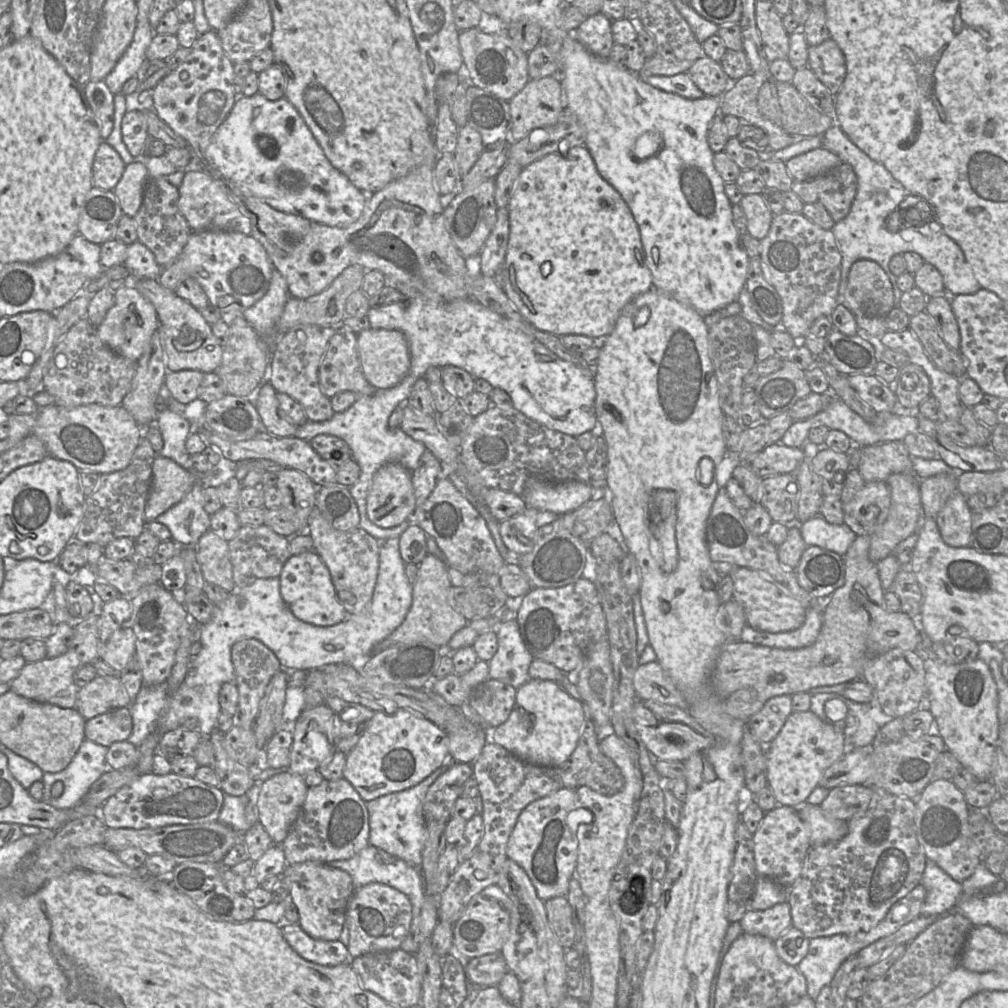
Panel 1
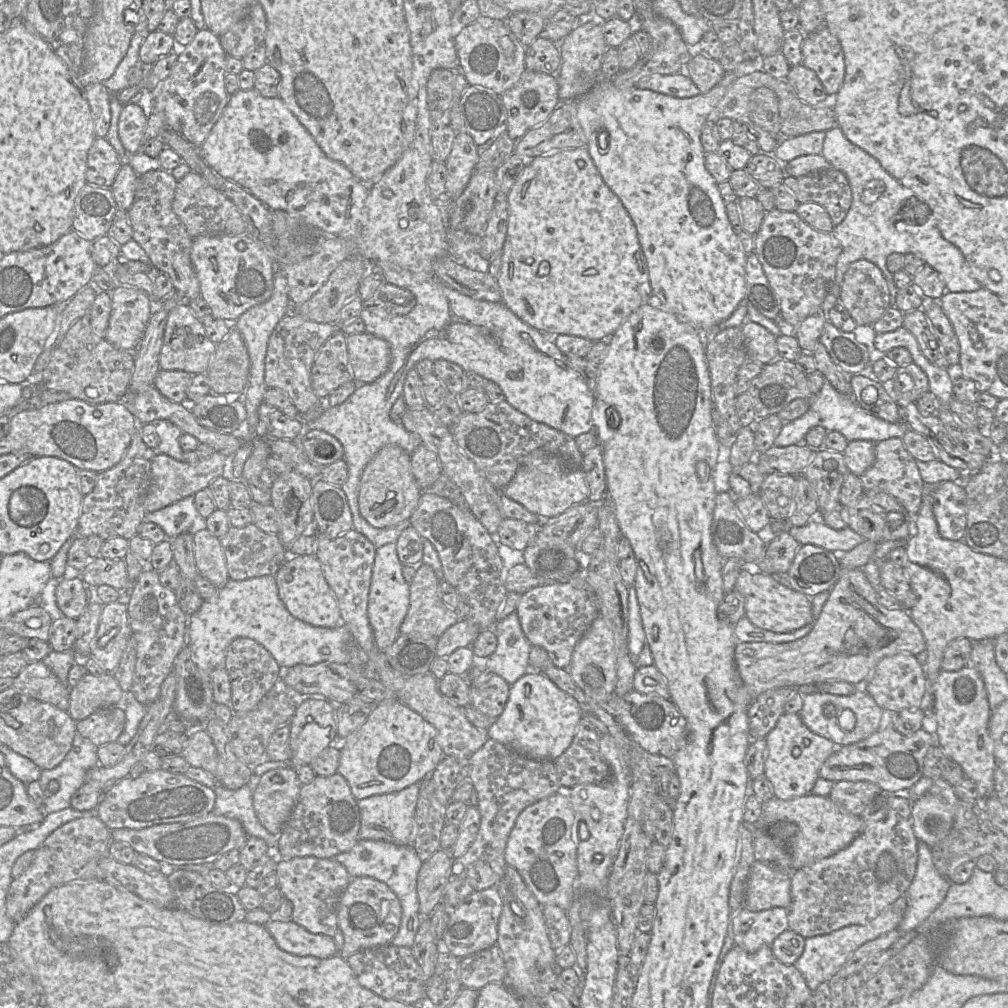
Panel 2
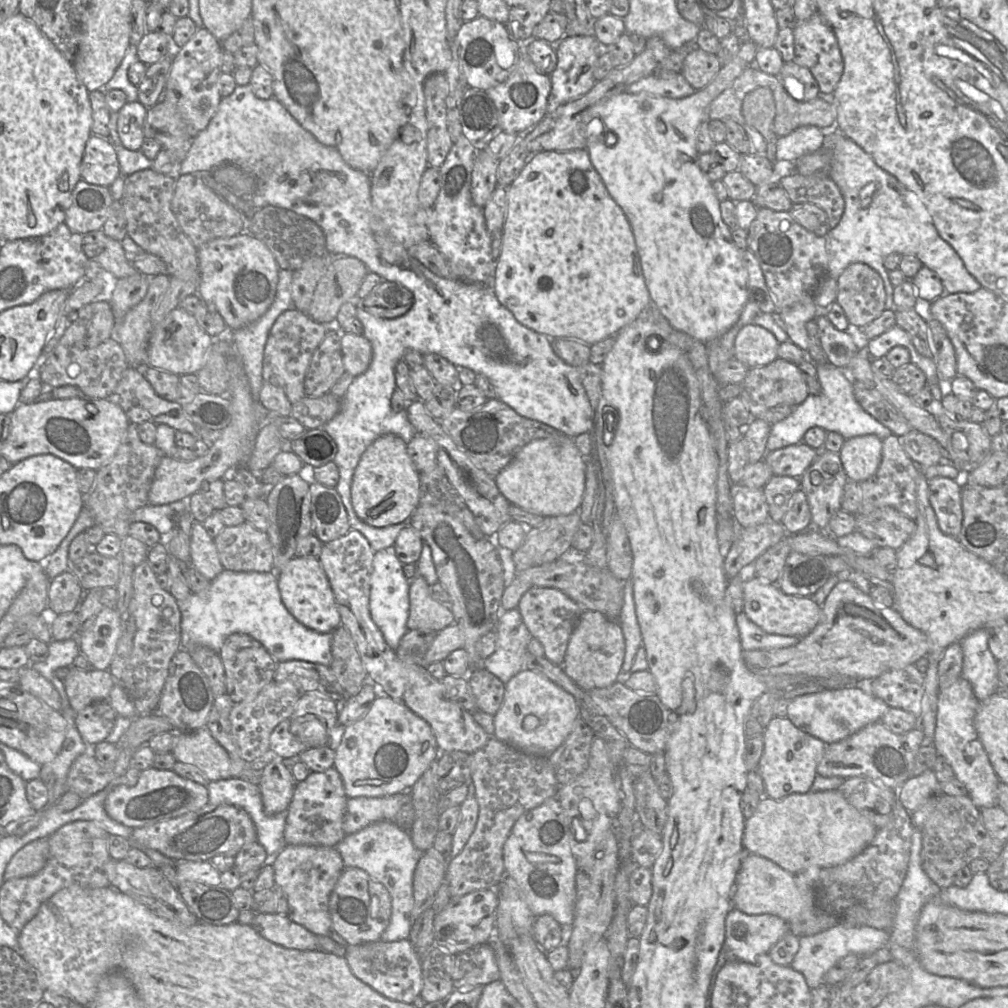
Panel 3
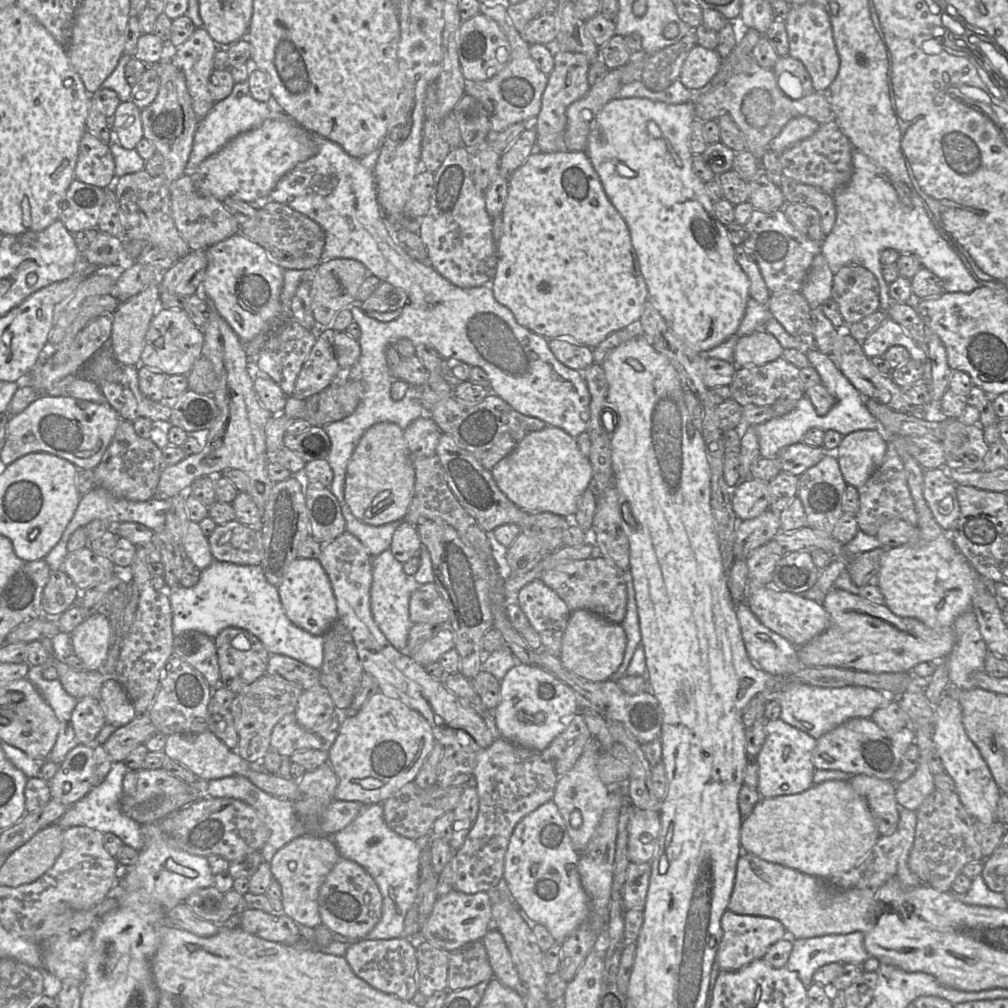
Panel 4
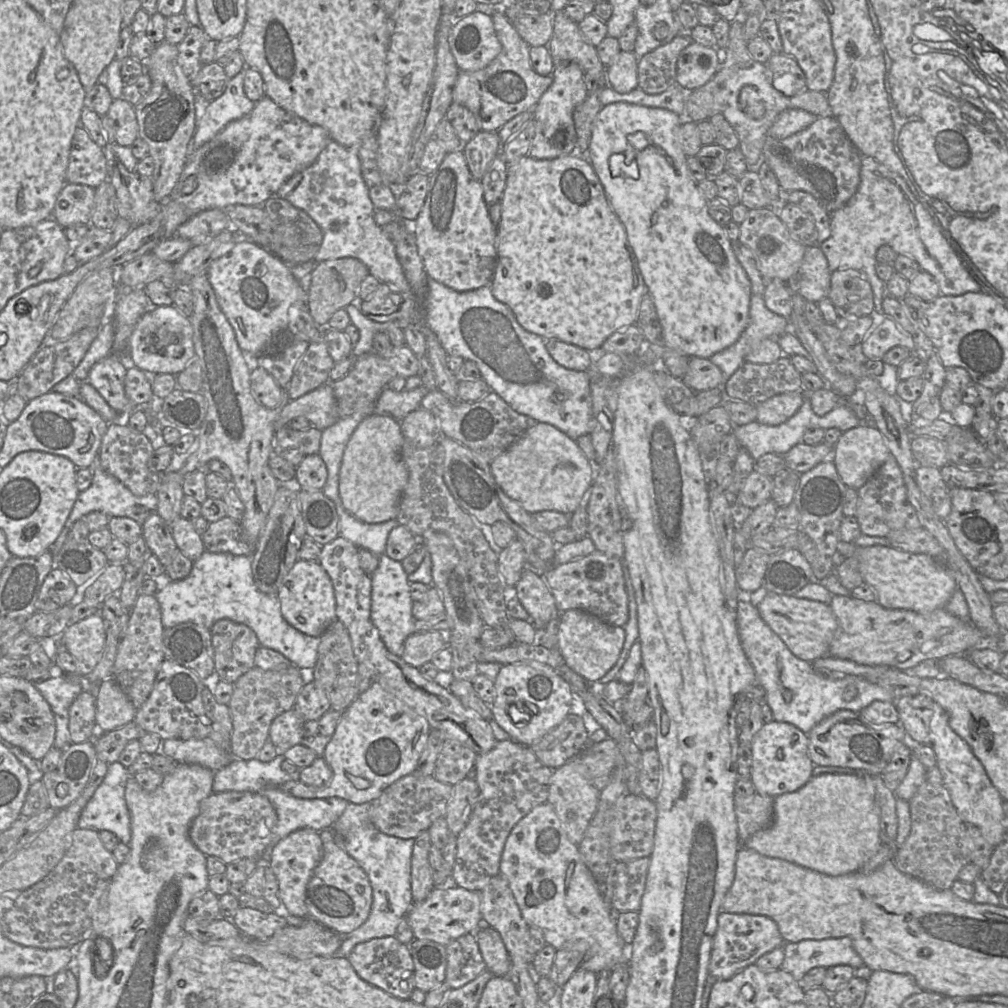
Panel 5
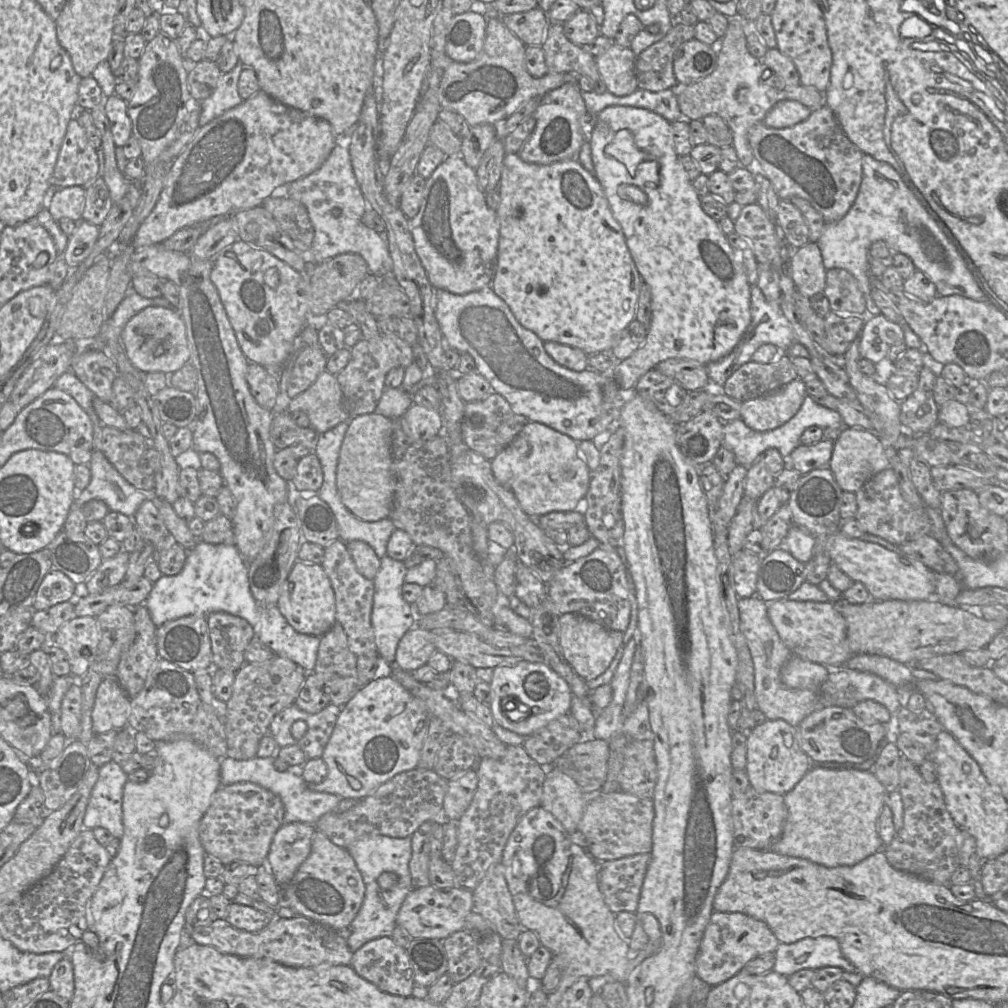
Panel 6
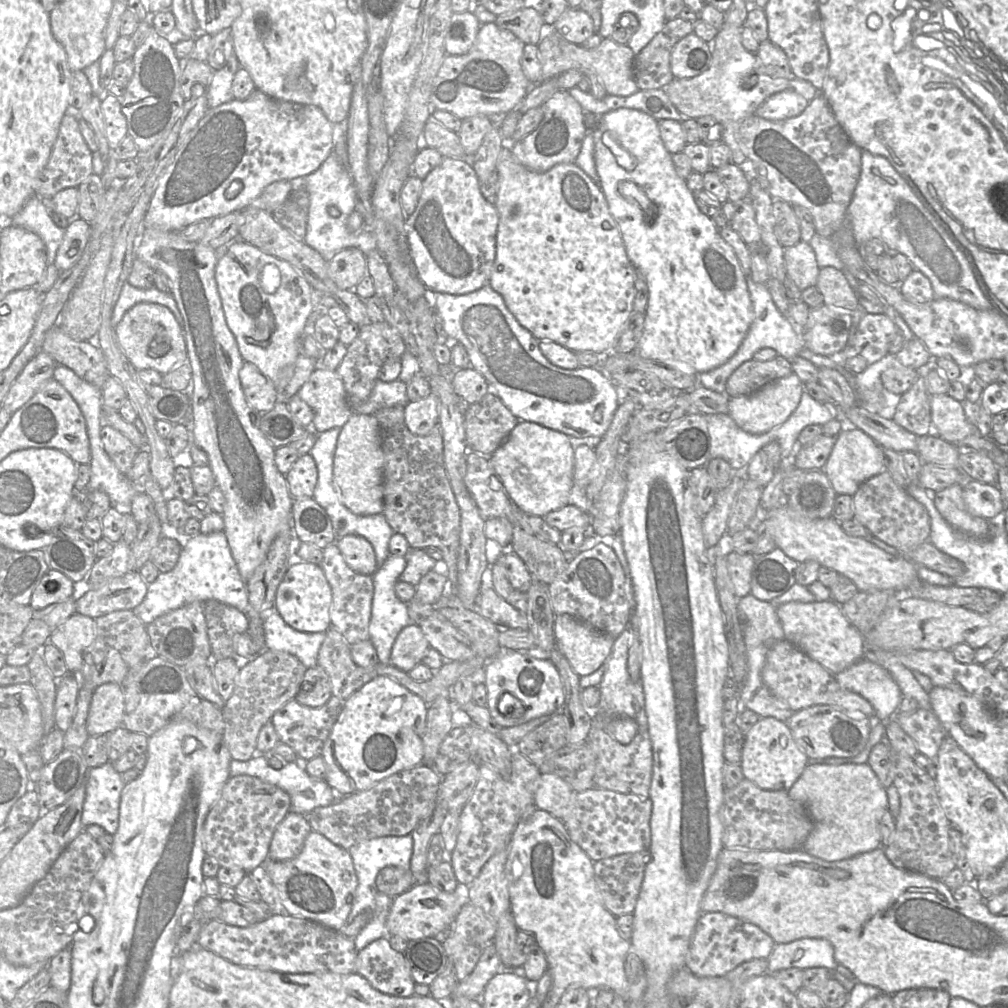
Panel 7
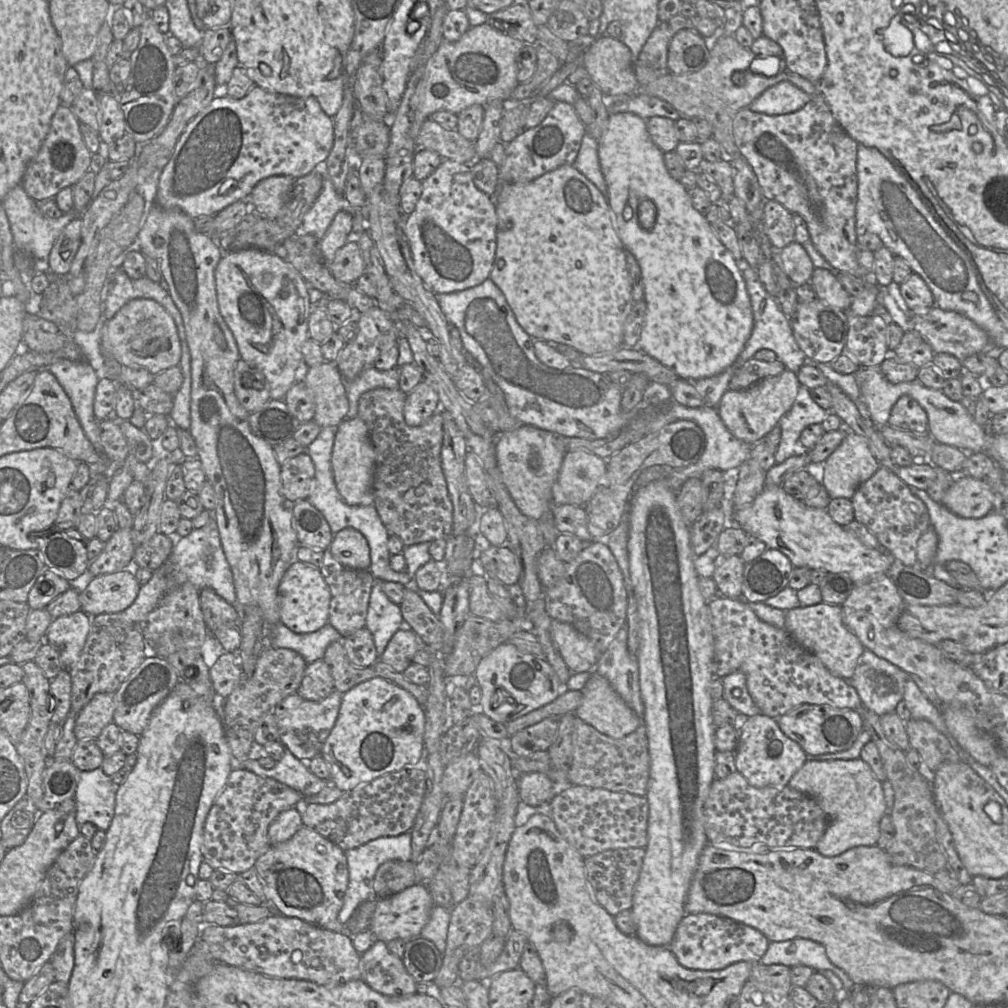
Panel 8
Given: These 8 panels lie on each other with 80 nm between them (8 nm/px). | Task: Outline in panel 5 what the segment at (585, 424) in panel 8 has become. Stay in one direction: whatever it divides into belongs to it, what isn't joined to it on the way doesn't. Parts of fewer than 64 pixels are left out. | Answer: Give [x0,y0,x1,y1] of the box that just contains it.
[424,277,592,439]

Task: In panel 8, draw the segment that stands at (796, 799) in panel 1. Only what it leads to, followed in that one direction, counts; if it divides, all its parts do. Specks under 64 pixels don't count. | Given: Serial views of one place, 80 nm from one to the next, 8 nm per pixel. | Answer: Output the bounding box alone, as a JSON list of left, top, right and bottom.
[733,714,807,788]

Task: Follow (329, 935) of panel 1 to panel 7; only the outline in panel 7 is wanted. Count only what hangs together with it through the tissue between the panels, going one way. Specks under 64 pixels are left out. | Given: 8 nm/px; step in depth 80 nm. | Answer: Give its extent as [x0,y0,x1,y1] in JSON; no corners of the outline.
[269,811,312,861]

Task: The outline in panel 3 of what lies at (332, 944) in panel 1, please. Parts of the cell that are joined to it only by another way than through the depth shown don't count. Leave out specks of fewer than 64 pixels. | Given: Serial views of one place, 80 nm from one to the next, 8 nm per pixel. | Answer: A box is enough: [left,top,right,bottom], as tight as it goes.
[251,913,318,950]

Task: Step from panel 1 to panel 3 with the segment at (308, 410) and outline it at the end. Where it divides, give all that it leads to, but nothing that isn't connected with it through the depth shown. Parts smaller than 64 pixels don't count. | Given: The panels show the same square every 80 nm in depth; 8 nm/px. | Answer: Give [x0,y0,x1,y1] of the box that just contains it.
[262,307,335,404]

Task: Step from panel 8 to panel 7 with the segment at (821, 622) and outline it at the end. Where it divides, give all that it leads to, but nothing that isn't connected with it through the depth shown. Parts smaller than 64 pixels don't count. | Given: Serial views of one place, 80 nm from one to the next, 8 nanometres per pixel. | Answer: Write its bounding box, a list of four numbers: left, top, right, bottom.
[776,600,866,674]

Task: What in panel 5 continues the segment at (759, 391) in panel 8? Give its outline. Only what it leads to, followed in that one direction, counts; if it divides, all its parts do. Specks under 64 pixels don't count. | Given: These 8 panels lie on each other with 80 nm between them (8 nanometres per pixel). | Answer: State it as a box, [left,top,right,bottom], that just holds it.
[756,390,804,426]

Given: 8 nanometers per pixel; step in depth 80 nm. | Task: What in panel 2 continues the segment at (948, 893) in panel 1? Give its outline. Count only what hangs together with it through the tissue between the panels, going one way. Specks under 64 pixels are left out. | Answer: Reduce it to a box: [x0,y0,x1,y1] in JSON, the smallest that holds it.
[896,841,950,934]

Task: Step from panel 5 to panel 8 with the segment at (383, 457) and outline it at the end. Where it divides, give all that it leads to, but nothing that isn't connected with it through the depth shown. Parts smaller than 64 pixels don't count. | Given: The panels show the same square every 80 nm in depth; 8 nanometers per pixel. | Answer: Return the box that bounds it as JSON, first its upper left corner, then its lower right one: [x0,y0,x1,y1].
[332,417,376,505]

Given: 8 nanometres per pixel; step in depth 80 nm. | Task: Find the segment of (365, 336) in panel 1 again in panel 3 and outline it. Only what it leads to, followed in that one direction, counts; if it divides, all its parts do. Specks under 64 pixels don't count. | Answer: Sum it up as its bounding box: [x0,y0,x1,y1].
[341,332,373,377]

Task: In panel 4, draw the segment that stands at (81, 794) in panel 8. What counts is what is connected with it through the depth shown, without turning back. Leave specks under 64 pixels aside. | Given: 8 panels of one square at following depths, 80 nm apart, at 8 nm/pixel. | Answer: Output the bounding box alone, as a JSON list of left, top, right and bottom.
[56,762,144,851]

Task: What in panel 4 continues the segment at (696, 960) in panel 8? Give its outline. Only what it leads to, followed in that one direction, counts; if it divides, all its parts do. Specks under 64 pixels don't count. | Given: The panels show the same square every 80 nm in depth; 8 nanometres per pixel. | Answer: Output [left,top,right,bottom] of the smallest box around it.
[716,910,788,971]

